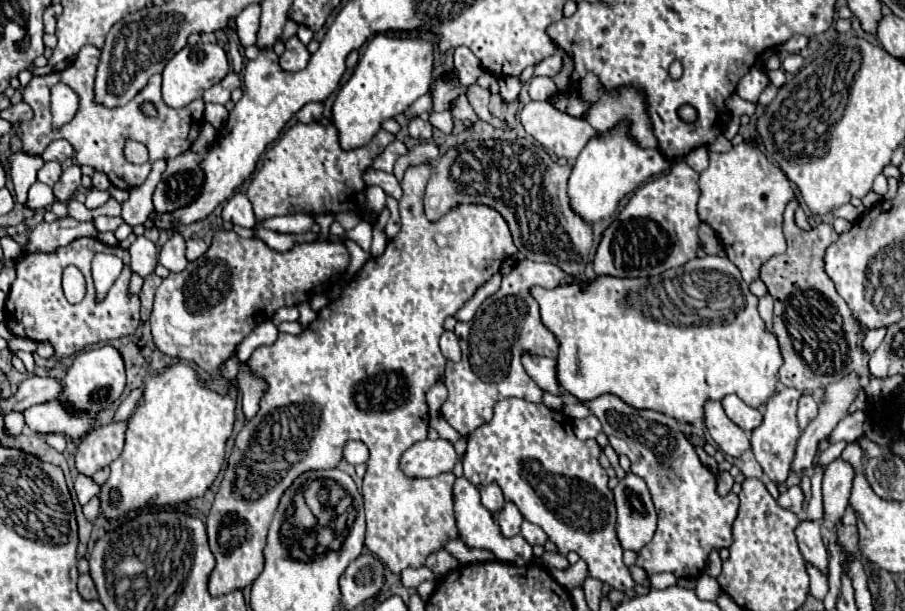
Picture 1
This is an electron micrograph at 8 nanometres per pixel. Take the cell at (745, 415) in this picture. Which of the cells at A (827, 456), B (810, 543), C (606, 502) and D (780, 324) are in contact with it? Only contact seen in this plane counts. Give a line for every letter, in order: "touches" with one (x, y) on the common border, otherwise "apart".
A: apart
B: apart
C: apart
D: apart

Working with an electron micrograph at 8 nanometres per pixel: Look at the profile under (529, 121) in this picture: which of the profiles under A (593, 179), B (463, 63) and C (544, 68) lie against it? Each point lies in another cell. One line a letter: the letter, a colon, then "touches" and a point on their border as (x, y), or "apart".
A: touches (585, 145)
B: apart
C: apart

